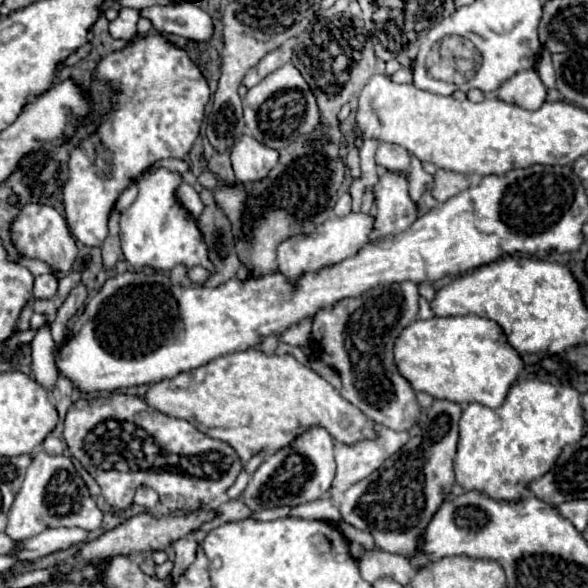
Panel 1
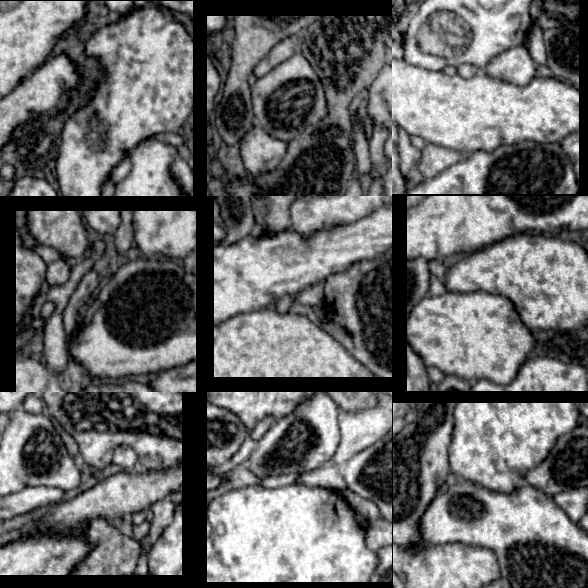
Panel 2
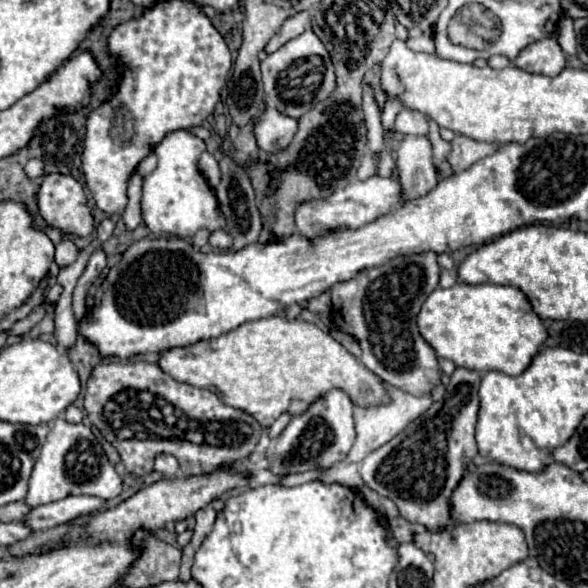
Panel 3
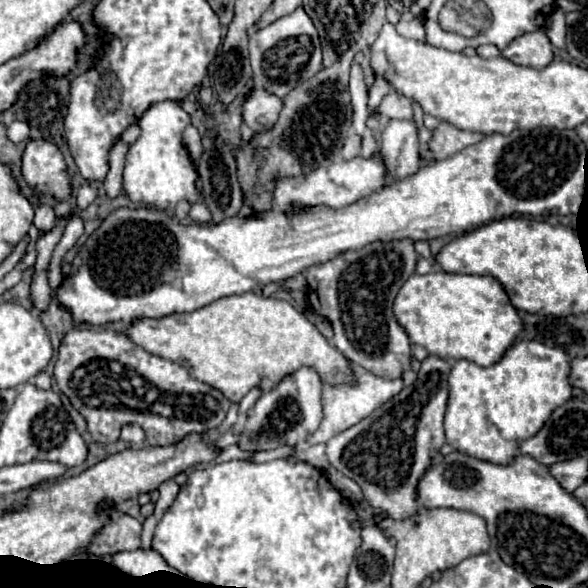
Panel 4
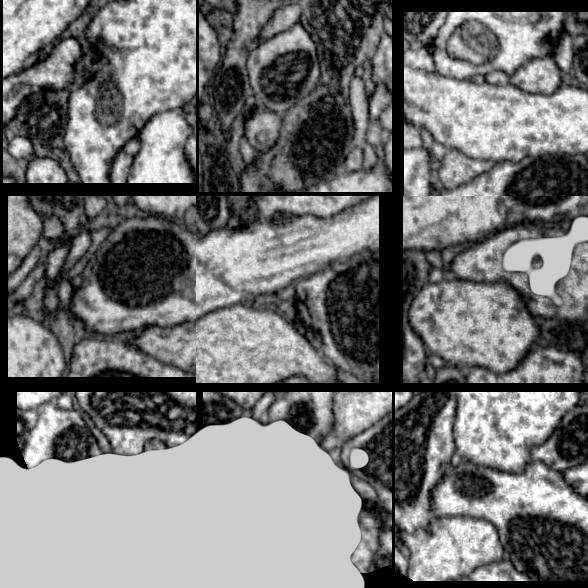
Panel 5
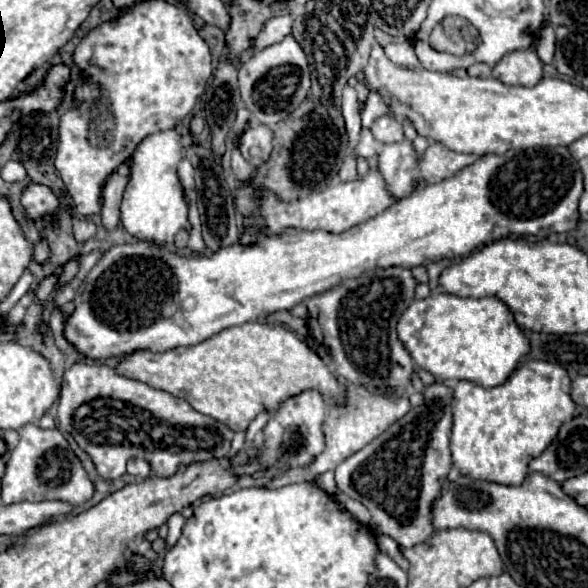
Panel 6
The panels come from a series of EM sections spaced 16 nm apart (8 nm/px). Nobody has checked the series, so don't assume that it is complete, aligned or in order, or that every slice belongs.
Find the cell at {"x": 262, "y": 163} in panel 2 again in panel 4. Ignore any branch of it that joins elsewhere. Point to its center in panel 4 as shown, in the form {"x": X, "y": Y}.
{"x": 261, "y": 110}

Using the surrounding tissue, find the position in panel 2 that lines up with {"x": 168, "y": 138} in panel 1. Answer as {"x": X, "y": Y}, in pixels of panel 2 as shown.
{"x": 163, "y": 112}

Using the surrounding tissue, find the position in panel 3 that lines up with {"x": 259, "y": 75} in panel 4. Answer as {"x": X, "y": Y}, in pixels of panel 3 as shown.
{"x": 271, "y": 98}

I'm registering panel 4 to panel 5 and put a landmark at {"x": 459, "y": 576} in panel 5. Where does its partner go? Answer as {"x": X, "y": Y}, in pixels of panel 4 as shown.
{"x": 446, "y": 567}

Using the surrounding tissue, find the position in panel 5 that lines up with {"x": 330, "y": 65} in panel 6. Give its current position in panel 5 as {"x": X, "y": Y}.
{"x": 339, "y": 53}

